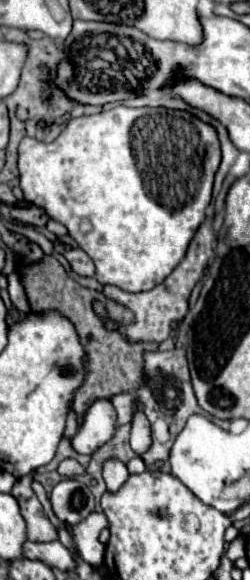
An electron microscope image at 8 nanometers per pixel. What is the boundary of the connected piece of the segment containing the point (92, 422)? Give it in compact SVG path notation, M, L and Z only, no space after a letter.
M98 398L94 400L86 412L80 428L76 430L74 438L70 440L72 448L78 454L94 454L100 446L104 446L116 432L114 426L116 410L110 404L110 400Z

